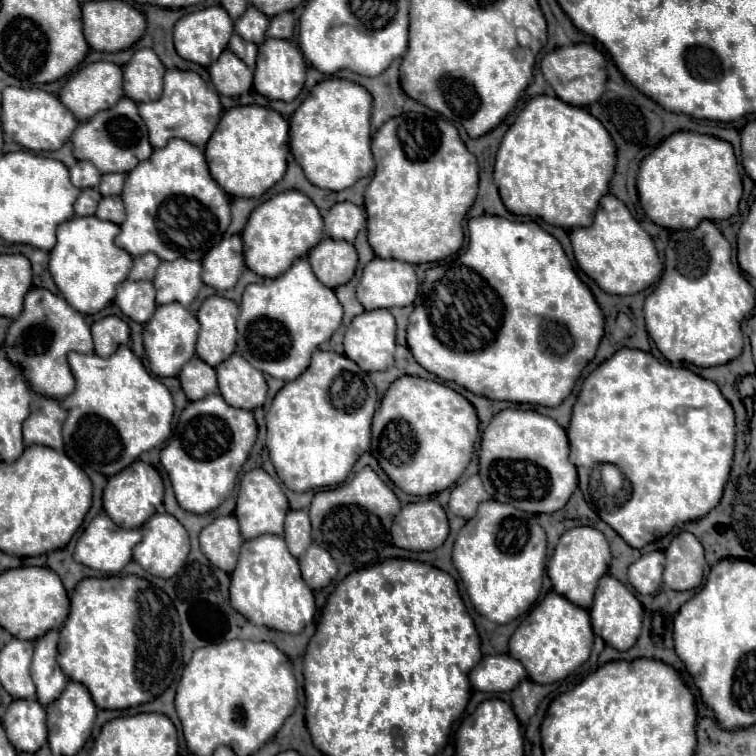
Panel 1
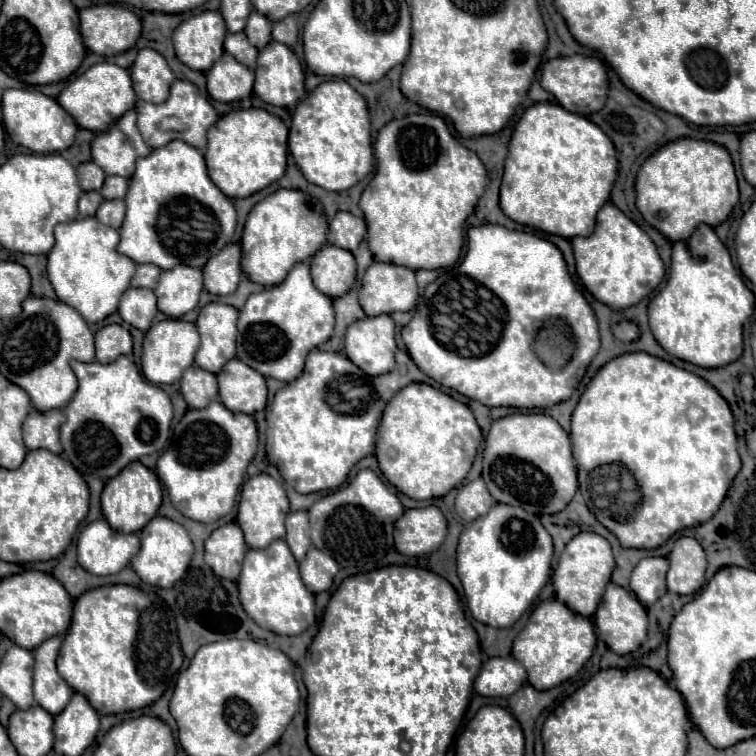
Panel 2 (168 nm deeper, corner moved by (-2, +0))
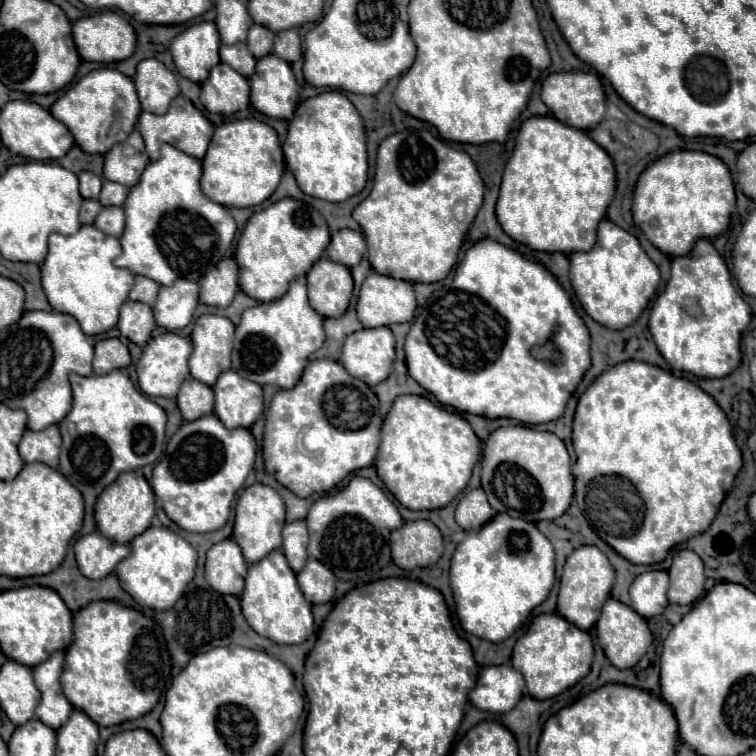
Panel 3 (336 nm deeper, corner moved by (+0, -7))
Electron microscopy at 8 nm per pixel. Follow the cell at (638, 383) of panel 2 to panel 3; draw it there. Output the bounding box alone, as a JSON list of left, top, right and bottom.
[573,361,741,565]

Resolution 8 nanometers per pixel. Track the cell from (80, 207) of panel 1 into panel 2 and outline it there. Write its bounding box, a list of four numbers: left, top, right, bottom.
[79,192,103,216]

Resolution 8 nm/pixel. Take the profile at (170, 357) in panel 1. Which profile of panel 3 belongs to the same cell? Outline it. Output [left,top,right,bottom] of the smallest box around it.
[137,333,193,397]

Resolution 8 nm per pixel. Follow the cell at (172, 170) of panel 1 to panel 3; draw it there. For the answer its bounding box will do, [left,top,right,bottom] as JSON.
[113,145,237,285]

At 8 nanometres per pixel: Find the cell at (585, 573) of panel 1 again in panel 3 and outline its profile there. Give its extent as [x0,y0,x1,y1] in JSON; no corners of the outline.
[557,545,615,629]

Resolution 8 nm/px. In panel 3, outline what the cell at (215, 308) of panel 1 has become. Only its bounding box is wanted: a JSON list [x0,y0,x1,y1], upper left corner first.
[189,315,234,387]

